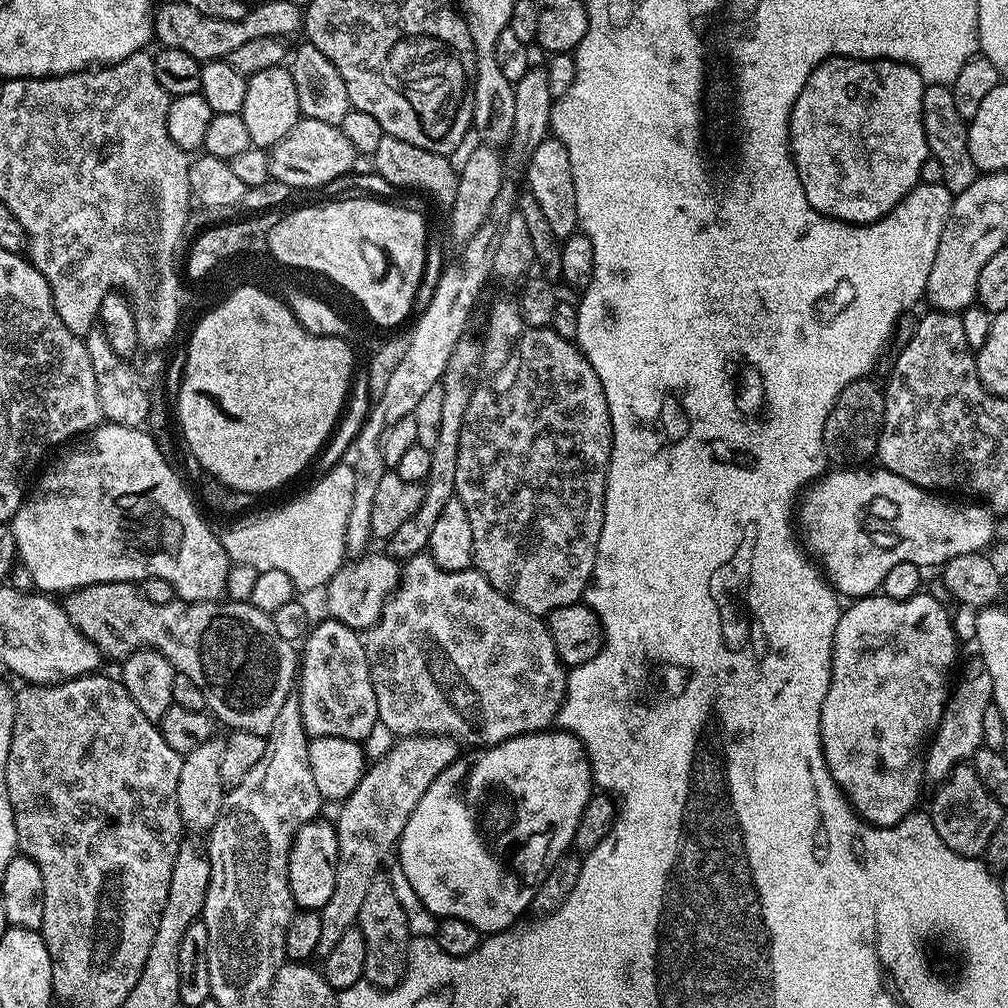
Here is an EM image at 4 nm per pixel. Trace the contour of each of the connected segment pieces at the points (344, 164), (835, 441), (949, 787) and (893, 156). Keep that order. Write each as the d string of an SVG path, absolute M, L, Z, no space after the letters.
M301 118L286 138L278 141L268 152L268 175L284 182L294 190L300 188L327 189L329 184L351 173L357 166L358 153L342 134L339 126L330 122L318 122L314 118Z
M865 378L863 380L855 380L850 382L850 386L846 386L846 390L842 390L842 394L838 394L838 398L834 402L834 406L830 410L830 414L826 418L826 426L822 430L822 438L824 439L824 453L827 454L829 461L836 466L864 466L869 462L868 459L873 459L876 456L876 447L880 441L880 431L884 425L884 388L881 385L876 385L872 378Z
M965 762L952 771L944 780L939 781L936 793L932 796L930 815L934 822L934 830L938 830L938 838L963 856L980 858L988 851L988 843L998 830L998 822L1002 815L1002 807L986 786L982 784L971 763Z
M833 56L830 60L823 60L814 69L806 86L802 86L802 94L798 94L798 102L794 102L788 119L788 151L792 153L802 190L806 190L806 198L815 212L829 216L832 220L843 220L845 224L872 224L890 214L890 210L894 210L894 206L898 206L902 198L906 198L906 194L910 194L910 190L914 190L917 184L921 183L926 172L924 163L929 163L930 160L926 130L922 122L922 94L925 87L918 70L893 60L849 60L846 56Z

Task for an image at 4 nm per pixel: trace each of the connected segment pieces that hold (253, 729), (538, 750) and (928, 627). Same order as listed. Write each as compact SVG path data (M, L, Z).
M102 582L94 586L76 589L75 592L65 595L62 603L66 614L78 626L78 630L82 634L86 634L86 638L90 638L94 642L94 646L98 646L101 657L108 659L109 656L110 659L120 662L130 654L134 654L140 648L149 648L158 654L162 654L162 658L170 661L179 675L191 678L198 685L198 690L202 690L202 694L204 695L207 711L211 712L221 725L229 724L227 726L229 729L267 737L269 730L274 726L274 718L278 718L278 710L282 710L282 702L286 702L293 695L294 685L298 680L297 649L290 642L286 642L286 638L281 638L278 634L278 629L274 626L271 615L262 610L258 610L251 602L240 603L231 599L227 602L217 602L214 600L181 600L177 598L165 604L159 604L158 602L150 602L150 598L143 596L135 583Z
M563 730L552 731L527 732L495 744L492 748L479 749L469 764L464 758L457 758L450 766L446 766L446 770L442 770L442 774L438 774L438 778L434 778L434 782L430 782L430 790L418 798L418 806L414 806L400 835L398 868L406 874L406 878L410 878L410 886L414 886L414 894L422 898L422 906L426 906L426 910L430 910L437 918L462 918L462 922L470 922L470 926L474 926L481 934L505 932L521 919L519 916L524 911L527 913L531 909L534 894L538 886L542 886L542 878L546 878L550 866L554 866L554 862L558 862L558 858L573 847L578 818L582 818L582 810L586 810L586 802L594 794L592 765L588 763L588 754L577 736L571 736Z
M873 594L853 599L849 604L852 605L849 608L847 605L841 611L838 630L834 636L832 677L820 711L822 750L826 758L826 766L836 785L847 796L853 812L858 813L867 824L872 824L876 828L895 828L898 822L902 822L906 817L912 815L914 809L919 805L916 803L920 800L920 783L925 783L926 780L922 753L925 751L926 742L931 741L936 734L936 727L944 716L944 705L947 704L950 695L948 671L951 670L952 663L956 660L956 628L952 625L947 610L934 597L927 596L927 594L911 596L905 600L895 600L883 594Z

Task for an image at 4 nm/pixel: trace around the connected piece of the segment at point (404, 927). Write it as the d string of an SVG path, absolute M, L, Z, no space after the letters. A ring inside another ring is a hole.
M377 878L372 881L370 891L362 902L362 910L358 914L356 924L362 938L366 938L364 979L381 990L398 986L403 980L407 966L410 933L406 910L402 910L402 902L398 902L398 894L394 894L391 879Z

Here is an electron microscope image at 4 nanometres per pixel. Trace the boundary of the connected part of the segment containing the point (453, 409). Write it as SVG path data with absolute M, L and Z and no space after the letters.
M465 334L458 338L454 350L450 353L450 362L446 362L444 379L440 381L444 405L442 405L442 427L438 434L438 442L434 442L430 454L430 474L424 489L424 501L414 518L406 518L398 530L394 530L392 537L386 541L387 555L403 562L411 556L419 556L425 551L430 542L430 533L446 502L450 502L456 495L454 477L458 474L458 442L462 438L462 422L466 418L466 406L470 406L470 398L476 389L476 382L480 375L480 363L484 353L484 341L479 335Z

